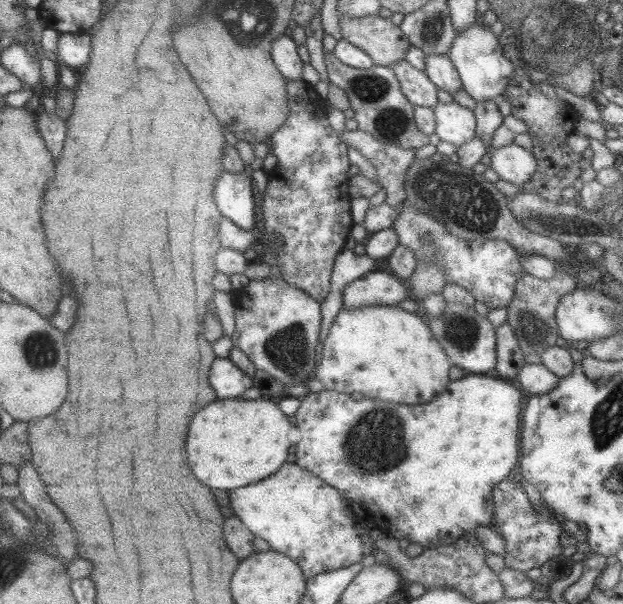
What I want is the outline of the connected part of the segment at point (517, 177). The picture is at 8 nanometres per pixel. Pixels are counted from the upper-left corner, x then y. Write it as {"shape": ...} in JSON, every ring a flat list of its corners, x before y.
{"shape":[[512,142,492,149,490,167,500,179,522,188,536,172,537,162,532,151]]}

